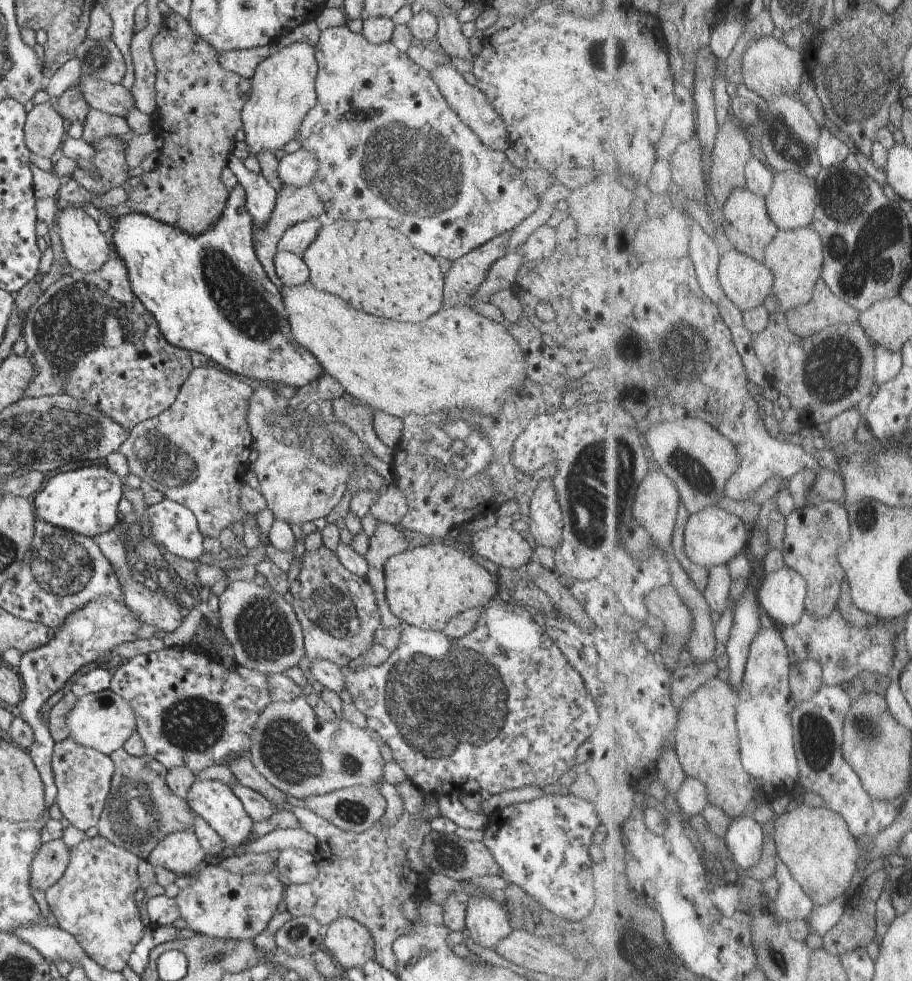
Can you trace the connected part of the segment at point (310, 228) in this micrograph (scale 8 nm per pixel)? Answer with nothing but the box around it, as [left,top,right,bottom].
[277,216,325,257]

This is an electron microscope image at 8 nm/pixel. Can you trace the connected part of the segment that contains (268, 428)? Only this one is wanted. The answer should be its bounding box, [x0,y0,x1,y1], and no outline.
[247,383,372,524]

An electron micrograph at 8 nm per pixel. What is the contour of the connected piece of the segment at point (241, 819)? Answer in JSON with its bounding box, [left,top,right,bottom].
[186,779,253,847]

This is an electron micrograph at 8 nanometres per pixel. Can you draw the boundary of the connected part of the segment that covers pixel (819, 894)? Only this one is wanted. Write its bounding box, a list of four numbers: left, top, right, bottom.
[776,806,863,905]

